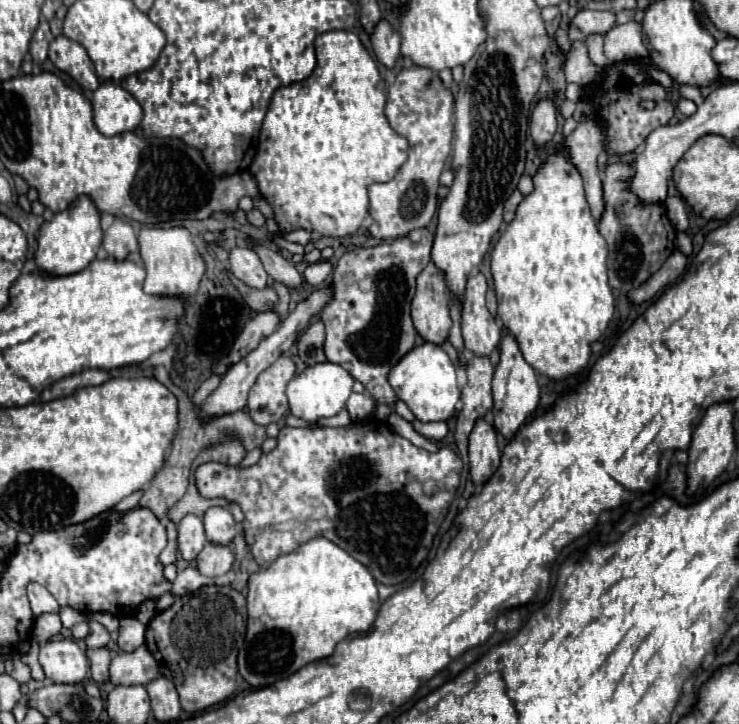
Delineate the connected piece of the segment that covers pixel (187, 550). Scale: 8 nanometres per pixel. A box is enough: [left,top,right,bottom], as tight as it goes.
[177,514,207,560]

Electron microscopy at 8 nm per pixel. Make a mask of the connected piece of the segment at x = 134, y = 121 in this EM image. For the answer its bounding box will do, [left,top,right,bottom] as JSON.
[91,82,143,136]

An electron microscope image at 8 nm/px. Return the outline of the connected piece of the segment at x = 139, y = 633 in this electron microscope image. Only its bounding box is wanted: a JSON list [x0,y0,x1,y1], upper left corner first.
[119,618,145,652]

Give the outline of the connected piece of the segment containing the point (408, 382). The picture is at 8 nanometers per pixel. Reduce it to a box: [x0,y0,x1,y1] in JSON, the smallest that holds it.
[389,342,461,422]

